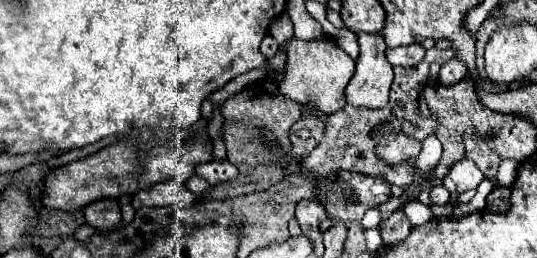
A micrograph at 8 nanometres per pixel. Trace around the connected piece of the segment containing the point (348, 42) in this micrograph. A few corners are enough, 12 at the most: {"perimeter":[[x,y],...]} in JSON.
{"perimeter":[[341,27],[327,35],[356,60],[359,55],[357,35]]}

